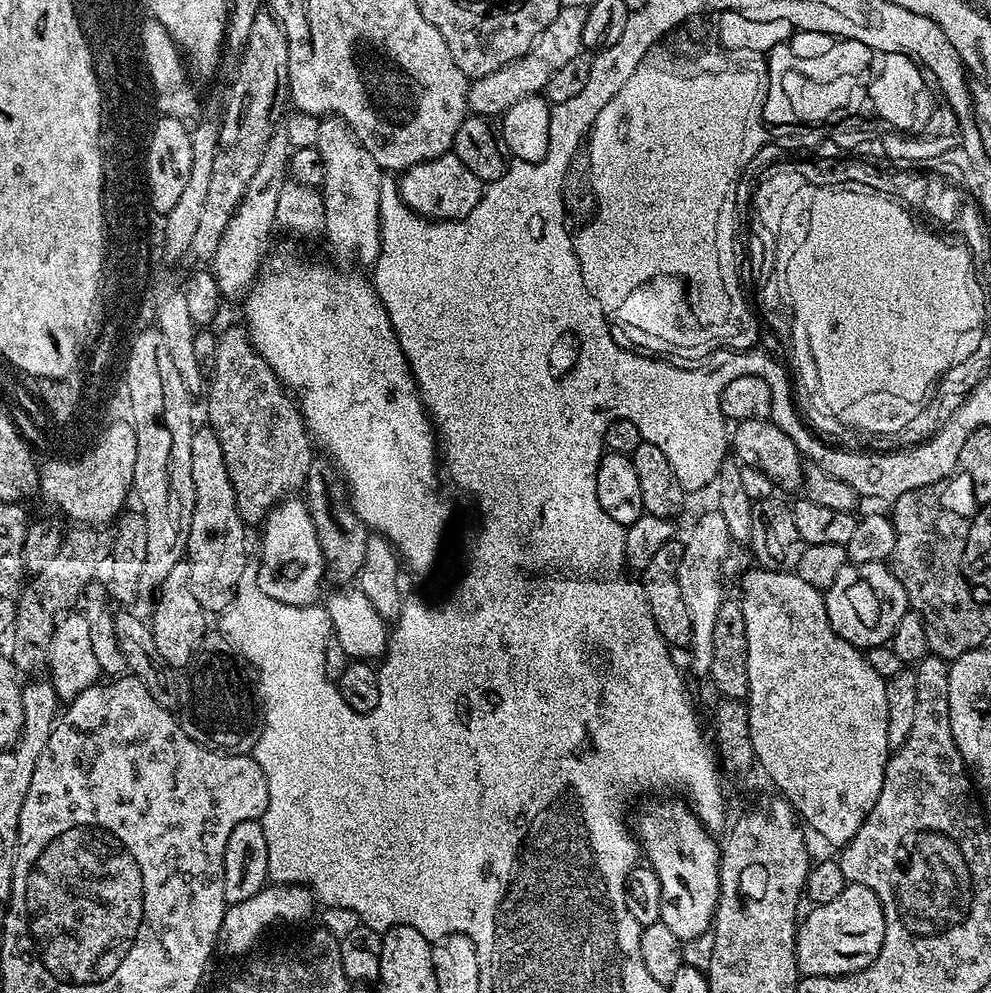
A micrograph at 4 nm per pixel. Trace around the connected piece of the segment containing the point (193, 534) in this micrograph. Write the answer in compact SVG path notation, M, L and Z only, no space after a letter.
M210 426L193 427L190 438L190 474L194 478L194 522L190 522L190 538L186 563L190 570L190 588L205 613L223 614L236 596L242 574L248 565L248 536L244 520L238 514L238 502L226 470L222 442Z

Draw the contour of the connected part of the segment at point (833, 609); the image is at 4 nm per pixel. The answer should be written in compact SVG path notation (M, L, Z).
M878 562L846 565L838 578L834 578L834 586L824 593L824 605L834 631L861 650L887 645L894 634L894 626L898 626L902 614L910 610L902 582L898 582L887 563Z

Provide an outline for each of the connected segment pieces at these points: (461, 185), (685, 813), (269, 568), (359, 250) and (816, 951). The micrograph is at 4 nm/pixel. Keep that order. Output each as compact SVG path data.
M455 154L439 156L407 168L399 177L400 197L406 202L411 212L417 212L428 220L462 220L478 206L484 197L485 181L478 179Z
M683 799L664 800L661 804L652 804L640 816L634 832L638 837L642 856L647 867L654 870L658 882L662 884L662 910L660 923L670 926L674 934L678 934L681 942L693 940L709 931L716 915L716 903L720 897L720 844L717 837L705 828L695 811Z
M300 498L281 500L262 522L264 537L260 540L260 572L255 573L257 584L267 596L274 598L278 602L286 602L290 606L317 603L321 599L319 597L320 583L326 580L324 555L316 537L312 515L308 512L307 503L303 499L296 499Z
M326 116L320 121L316 147L322 154L325 174L320 185L324 206L324 234L328 236L331 248L344 258L357 258L358 261L375 265L381 250L380 206L381 186L384 181L383 169L374 162L373 155L358 142L350 126L340 116Z
M845 883L844 889L838 898L831 899L830 902L825 904L817 904L812 908L813 912L808 917L799 921L796 930L796 961L800 967L801 973L804 976L849 976L851 972L860 972L864 968L869 968L873 962L878 958L880 947L884 941L884 915L882 914L882 906L880 905L879 898L874 894L874 890L865 884L850 884Z

